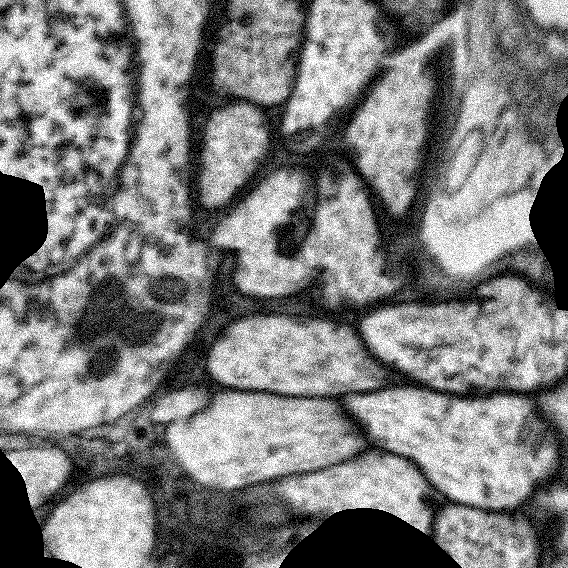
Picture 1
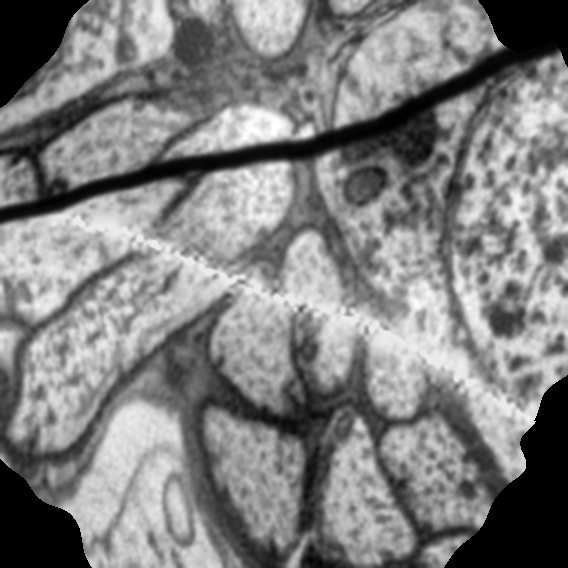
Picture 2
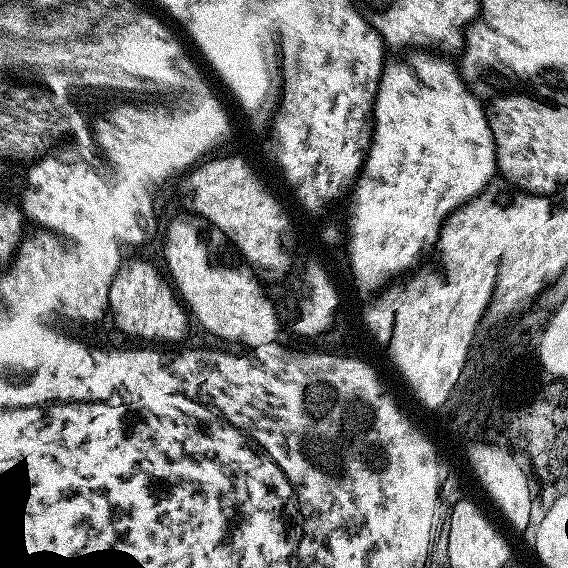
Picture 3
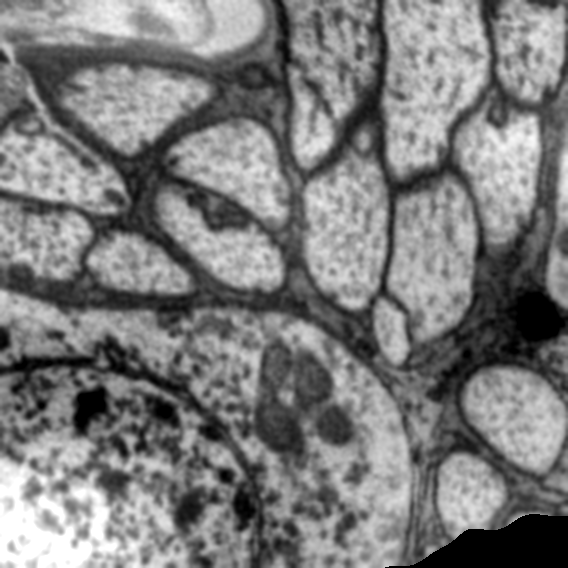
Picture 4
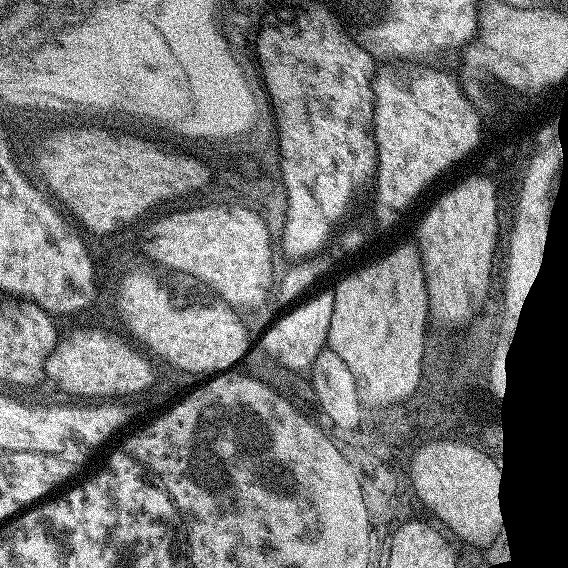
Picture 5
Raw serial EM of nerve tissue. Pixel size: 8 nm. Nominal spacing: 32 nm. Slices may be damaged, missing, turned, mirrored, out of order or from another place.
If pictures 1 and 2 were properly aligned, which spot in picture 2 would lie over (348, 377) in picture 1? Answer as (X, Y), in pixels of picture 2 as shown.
(205, 204)

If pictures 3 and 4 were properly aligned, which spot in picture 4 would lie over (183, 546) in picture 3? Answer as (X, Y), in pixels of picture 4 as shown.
(138, 542)

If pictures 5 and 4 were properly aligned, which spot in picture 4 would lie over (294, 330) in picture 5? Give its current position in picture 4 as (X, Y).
(350, 272)

